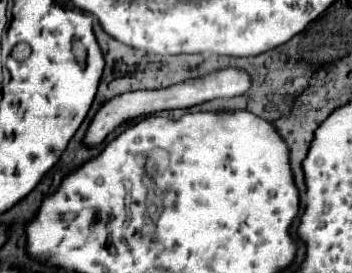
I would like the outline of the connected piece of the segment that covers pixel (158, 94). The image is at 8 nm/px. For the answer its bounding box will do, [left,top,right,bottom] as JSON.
[83,68,249,148]

